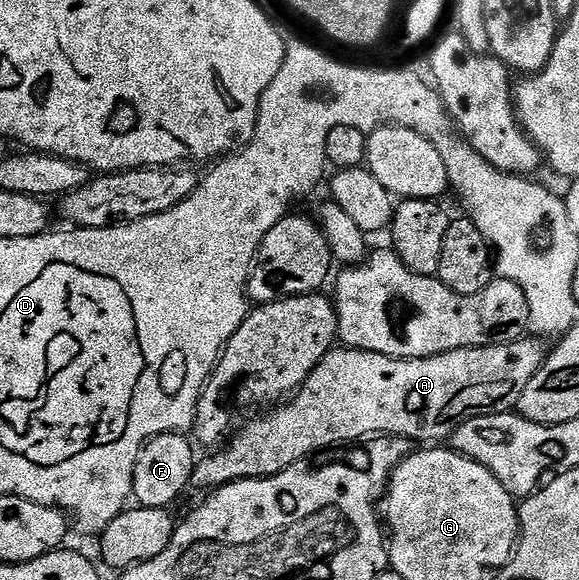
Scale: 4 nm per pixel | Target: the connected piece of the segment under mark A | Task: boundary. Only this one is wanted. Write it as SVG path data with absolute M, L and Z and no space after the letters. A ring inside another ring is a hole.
M527 335L505 345L458 349L436 357L410 359L386 357L364 349L332 348L331 352L319 360L319 365L307 376L303 386L290 400L272 408L275 410L265 414L260 421L253 422L247 433L236 432L222 448L212 452L215 453L212 457L207 457L204 461L202 458L192 473L191 485L194 488L207 489L203 491L214 491L220 485L228 485L231 481L244 481L250 477L272 477L285 471L293 463L310 458L320 451L327 451L344 443L358 442L355 441L358 437L367 439L372 435L390 435L408 437L413 443L442 442L439 440L442 437L443 440L450 438L462 421L494 413L512 412L518 406L525 387L529 387L529 379L537 375L544 363L545 348L543 349L542 344L544 345L542 340Z

